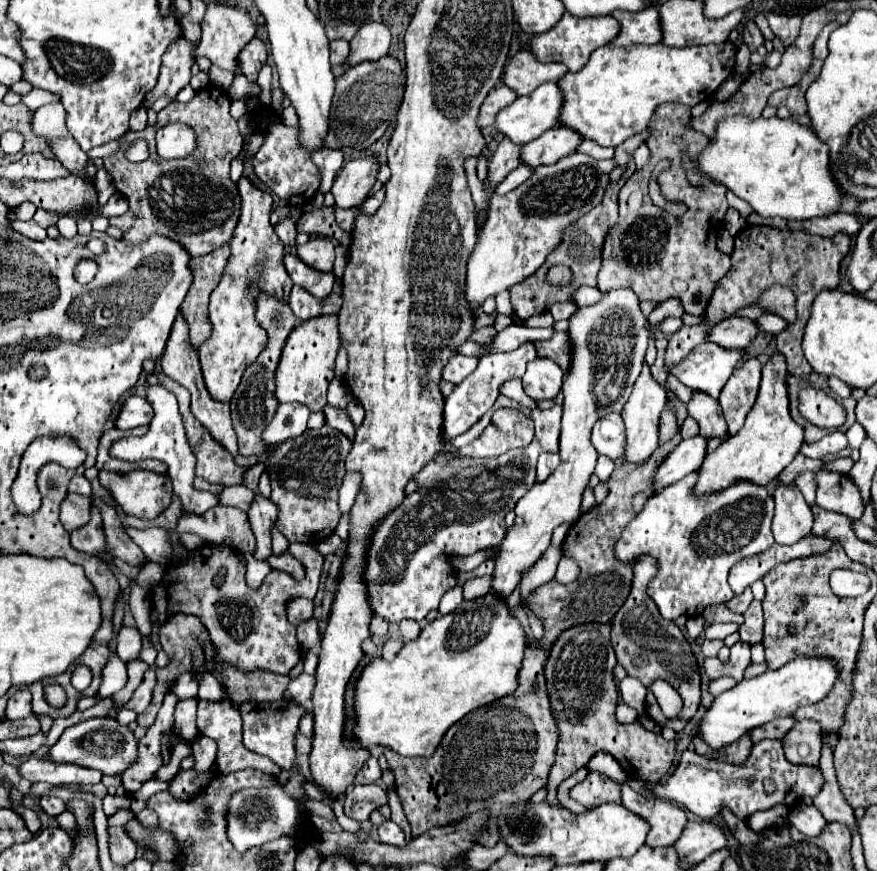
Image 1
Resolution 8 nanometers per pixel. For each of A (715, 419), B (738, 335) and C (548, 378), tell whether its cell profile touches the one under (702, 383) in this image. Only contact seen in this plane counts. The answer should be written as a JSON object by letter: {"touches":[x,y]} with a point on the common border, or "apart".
{"A":{"touches":[707,394]},"B":{"touches":[724,347]},"C":"apart"}

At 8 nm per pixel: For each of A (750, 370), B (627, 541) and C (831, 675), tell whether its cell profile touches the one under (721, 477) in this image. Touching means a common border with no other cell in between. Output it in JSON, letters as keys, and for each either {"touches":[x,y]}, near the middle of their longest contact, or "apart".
{"A":{"touches":[754,401]},"B":{"touches":[726,487]},"C":"apart"}

